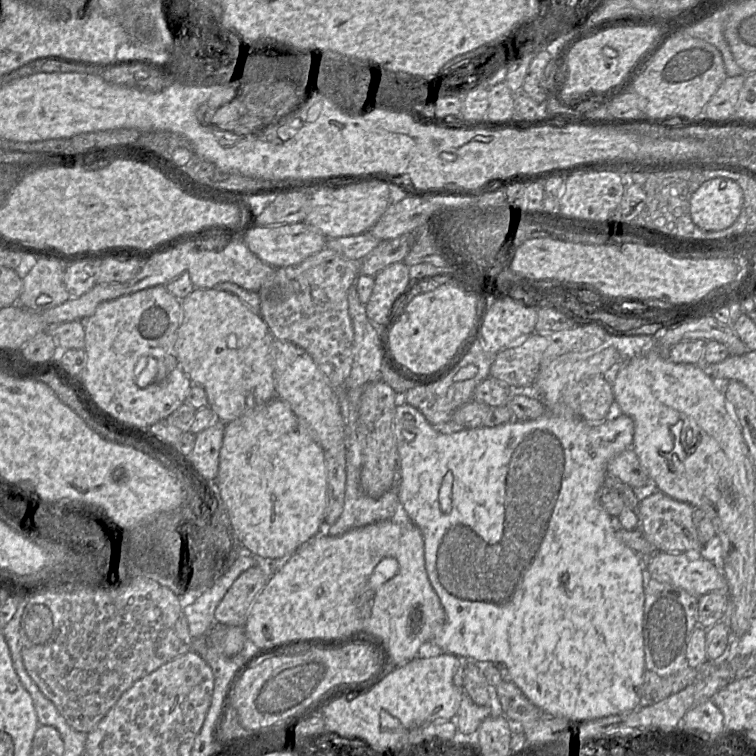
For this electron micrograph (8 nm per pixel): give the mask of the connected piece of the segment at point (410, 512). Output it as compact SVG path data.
M599 346L585 352L569 352L544 363L533 382L533 391L547 411L538 419L510 422L495 427L478 427L442 433L432 426L415 407L400 403L395 410L393 431L398 452L399 481L397 493L410 522L421 532L425 569L431 586L445 612L445 623L436 645L443 653L470 659L477 664L505 664L508 679L542 711L570 722L583 722L626 711L642 705L642 686L645 672L643 639L644 557L628 548L618 537L618 519L610 516L599 501L607 463L617 454L632 448L633 420L622 414L603 423L587 423L578 414L578 396L584 386L584 378L611 374L621 361L621 354L614 347Z

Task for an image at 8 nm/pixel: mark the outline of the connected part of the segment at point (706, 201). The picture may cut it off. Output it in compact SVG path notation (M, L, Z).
M728 178L704 182L692 195L690 211L693 222L705 231L722 231L739 218L744 204L741 187Z

